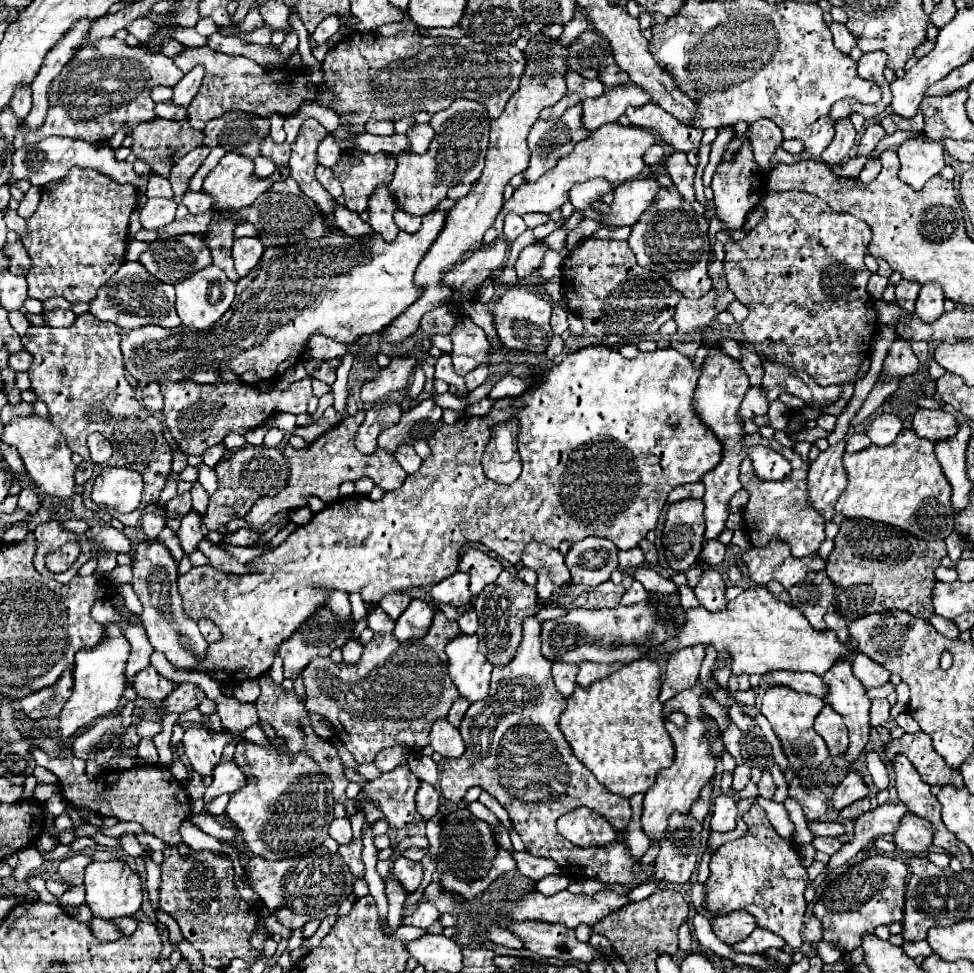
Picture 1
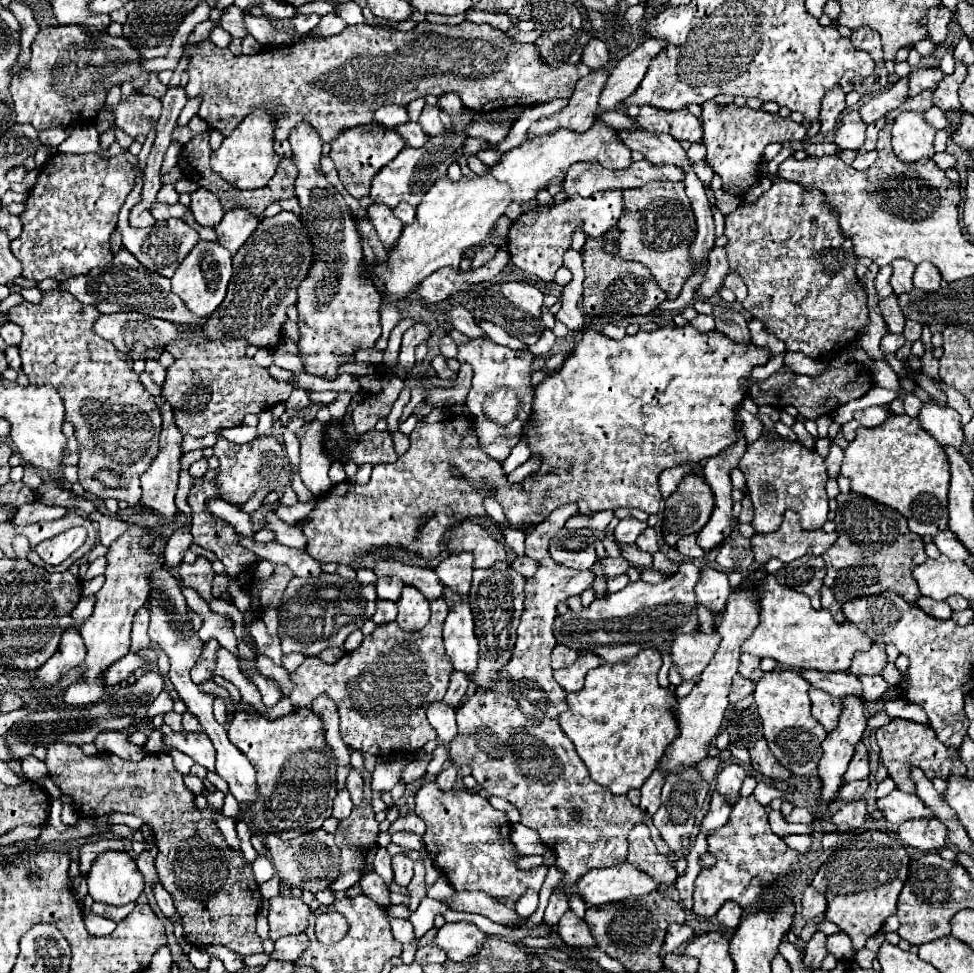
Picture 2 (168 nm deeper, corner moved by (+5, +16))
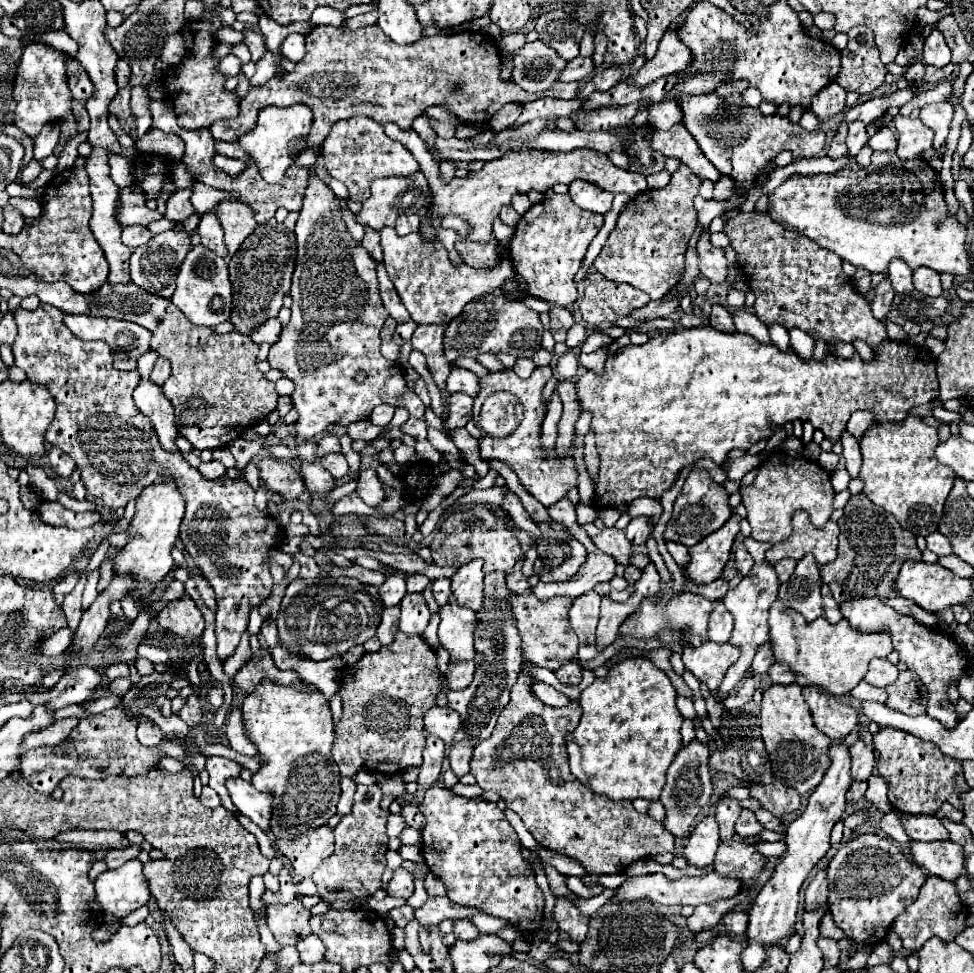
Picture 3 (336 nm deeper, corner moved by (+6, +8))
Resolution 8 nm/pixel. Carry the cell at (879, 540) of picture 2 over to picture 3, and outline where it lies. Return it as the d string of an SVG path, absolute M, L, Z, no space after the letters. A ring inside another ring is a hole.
M865 494L851 496L845 514L839 520L839 550L835 562L821 566L821 580L831 588L837 602L849 598L889 598L897 596L893 582L905 560L921 560L921 550L915 546L915 536L901 528L901 524L879 506L875 506Z

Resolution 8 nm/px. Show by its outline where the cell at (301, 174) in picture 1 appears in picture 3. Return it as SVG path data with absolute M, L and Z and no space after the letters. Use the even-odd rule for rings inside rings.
M315 174L309 178L309 186L305 190L303 208L299 212L299 220L295 226L295 238L297 238L297 264L295 264L291 292L289 292L293 298L291 320L283 326L279 340L269 350L267 360L271 368L283 372L283 376L293 380L295 384L291 400L293 400L293 408L299 412L299 420L295 424L297 440L307 442L323 434L329 424L347 426L363 418L367 420L375 406L391 404L393 408L405 408L409 412L409 420L401 426L401 432L413 436L417 440L417 454L423 456L431 466L437 466L441 462L441 452L435 450L431 442L427 440L425 406L421 398L415 394L413 388L407 386L401 366L385 360L379 352L379 346L381 346L379 330L387 318L387 310L383 308L383 302L379 296L375 260L359 242L351 238L341 218L339 202L333 190L327 184L323 184ZM359 370L367 372L367 378L361 384L353 380L355 372Z

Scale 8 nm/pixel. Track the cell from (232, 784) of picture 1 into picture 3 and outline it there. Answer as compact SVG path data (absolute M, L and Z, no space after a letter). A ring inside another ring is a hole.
M231 778L227 780L227 790L233 798L233 804L239 808L241 814L251 818L263 832L269 832L269 816L273 810L273 796L265 792L257 792L253 784L241 780L241 778Z

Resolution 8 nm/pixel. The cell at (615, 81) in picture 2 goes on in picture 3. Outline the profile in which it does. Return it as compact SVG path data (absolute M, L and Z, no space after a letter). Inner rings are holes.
M669 28L659 44L655 58L649 60L647 64L643 64L643 68L635 74L633 82L639 86L651 84L653 80L657 80L661 76L685 70L691 62L693 62L693 54L677 36L677 28Z

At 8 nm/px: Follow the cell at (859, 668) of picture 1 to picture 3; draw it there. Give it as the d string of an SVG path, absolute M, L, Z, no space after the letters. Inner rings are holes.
M875 658L875 660L871 660L871 664L869 664L869 672L867 672L865 680L867 680L869 684L873 684L873 686L885 688L885 686L893 684L893 680L897 680L897 674L899 674L899 670L897 670L895 664L891 664L891 662L885 660L885 658Z

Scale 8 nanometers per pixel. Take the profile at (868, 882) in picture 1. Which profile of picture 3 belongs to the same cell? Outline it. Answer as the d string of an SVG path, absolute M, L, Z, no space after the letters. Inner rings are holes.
M863 834L847 842L831 860L829 868L829 910L835 924L857 944L875 946L881 942L895 916L907 908L927 880L927 874L913 864L893 840L877 834Z

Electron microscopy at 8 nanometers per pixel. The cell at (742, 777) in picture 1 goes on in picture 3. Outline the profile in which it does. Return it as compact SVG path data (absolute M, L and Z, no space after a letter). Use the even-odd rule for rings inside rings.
M721 798L719 804L717 804L717 822L719 822L719 834L721 834L721 840L727 842L733 838L733 824L735 820L739 818L739 802L737 800L731 800L731 798Z

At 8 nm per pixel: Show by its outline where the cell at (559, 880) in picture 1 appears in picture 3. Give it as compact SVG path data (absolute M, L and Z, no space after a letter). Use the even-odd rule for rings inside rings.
M429 788L425 792L423 802L419 804L419 812L427 818L425 828L421 830L421 846L423 846L423 858L429 870L443 880L447 886L447 896L461 906L477 908L489 916L501 918L521 930L525 936L535 934L543 924L543 906L545 898L535 882L535 874L529 872L523 856L521 856L521 844L507 822L505 814L497 808L497 804L487 802L485 798L463 798L453 794L447 788Z

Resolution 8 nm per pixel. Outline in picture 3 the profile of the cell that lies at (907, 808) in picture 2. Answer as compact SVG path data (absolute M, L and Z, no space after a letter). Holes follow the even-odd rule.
M899 814L901 822L905 826L905 832L919 842L935 842L935 840L949 840L949 832L945 832L945 826L935 816L913 816L913 814Z

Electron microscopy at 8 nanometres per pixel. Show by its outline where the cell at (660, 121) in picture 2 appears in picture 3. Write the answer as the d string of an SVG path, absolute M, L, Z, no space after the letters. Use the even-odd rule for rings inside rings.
M675 124L667 132L655 130L651 148L661 152L663 156L681 160L685 166L689 166L693 170L695 176L699 176L703 180L717 182L721 178L717 168L713 168L713 164L709 164L709 160L705 160L705 154L701 152L701 148L697 148L697 142L687 132L687 128L683 128L683 124Z

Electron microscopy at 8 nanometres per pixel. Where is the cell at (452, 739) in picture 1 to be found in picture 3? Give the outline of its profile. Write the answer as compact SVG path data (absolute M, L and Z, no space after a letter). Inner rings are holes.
M433 706L425 714L425 730L439 736L445 744L453 742L455 732L461 728L461 716L453 708Z

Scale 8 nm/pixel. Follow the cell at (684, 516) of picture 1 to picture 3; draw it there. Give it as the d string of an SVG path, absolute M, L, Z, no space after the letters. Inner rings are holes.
M695 468L689 478L685 480L685 486L681 494L675 500L673 516L667 522L663 538L669 542L679 542L683 546L695 546L703 536L709 536L711 532L719 530L733 514L733 508L729 506L729 494L721 484L715 484L705 468Z

